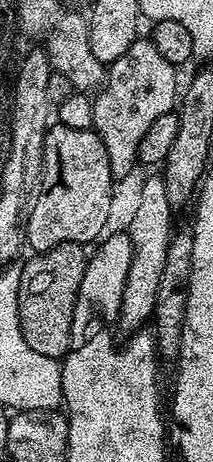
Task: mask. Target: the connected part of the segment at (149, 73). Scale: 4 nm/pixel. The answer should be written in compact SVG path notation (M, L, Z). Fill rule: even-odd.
M151 40L133 42L119 60L108 63L105 85L96 91L93 98L93 129L107 148L107 160L114 180L127 177L133 166L138 165L139 140L147 136L147 128L151 128L159 116L170 113L178 105L177 74L178 67L165 60Z

